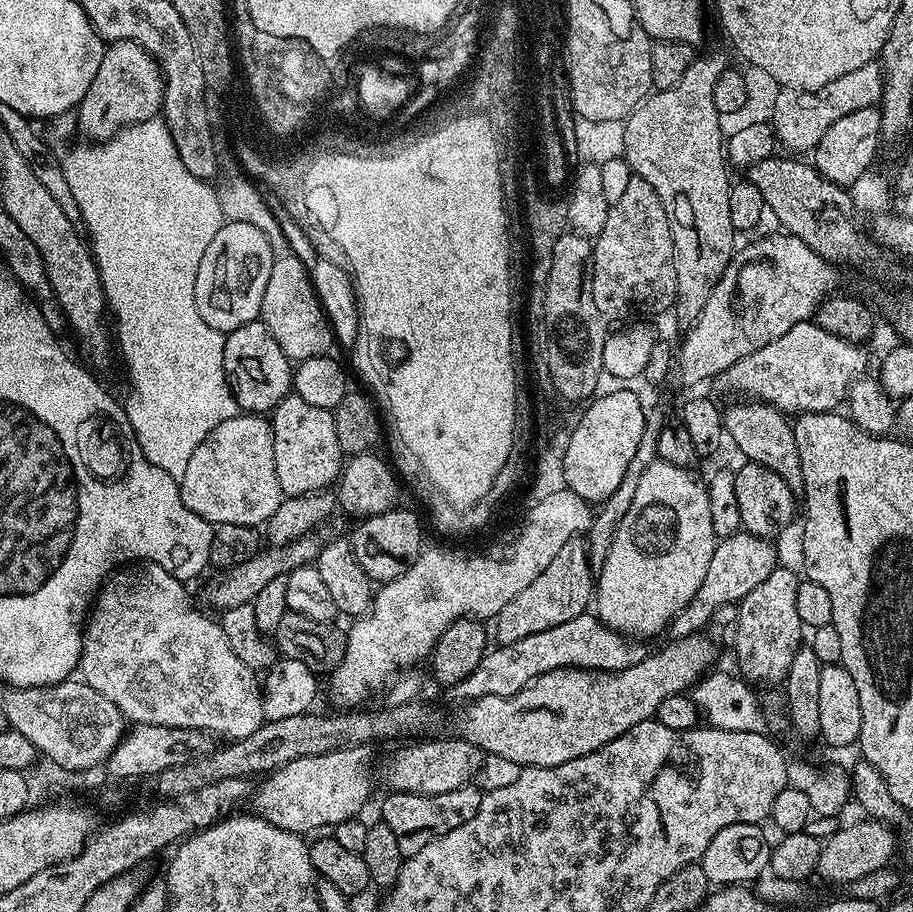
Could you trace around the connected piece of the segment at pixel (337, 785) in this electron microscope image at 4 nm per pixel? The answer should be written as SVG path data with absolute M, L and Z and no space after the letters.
M368 746L362 748L339 748L336 752L327 752L321 756L299 756L290 762L286 762L281 768L276 768L273 772L267 773L259 781L261 784L257 788L255 785L250 796L251 811L282 830L301 834L316 831L316 833L319 833L321 830L334 826L338 822L357 819L361 815L360 811L363 810L364 803L368 800L368 795L372 792L372 772L374 776L372 750Z

